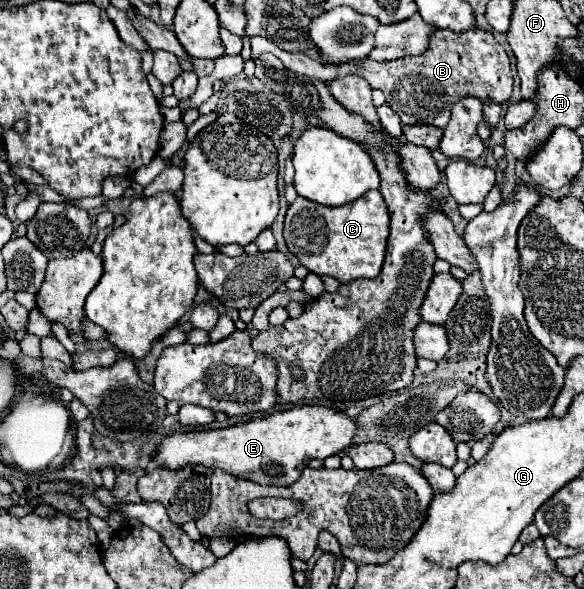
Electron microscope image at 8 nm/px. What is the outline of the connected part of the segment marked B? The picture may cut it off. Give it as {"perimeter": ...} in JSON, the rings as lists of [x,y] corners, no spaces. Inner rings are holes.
{"perimeter":[[[480,27],[470,29],[468,33],[452,33],[446,29],[434,29],[430,35],[428,49],[418,57],[402,57],[398,61],[372,61],[364,59],[358,63],[344,63],[344,65],[324,65],[304,57],[300,53],[284,53],[272,41],[264,37],[252,37],[252,55],[258,57],[260,53],[274,53],[278,59],[292,71],[316,77],[326,83],[344,75],[360,75],[370,83],[372,89],[382,89],[386,95],[386,103],[398,113],[404,125],[434,125],[444,129],[450,119],[450,109],[460,97],[474,95],[478,99],[492,99],[498,103],[506,103],[512,97],[512,73],[510,73],[510,59],[506,51],[496,43],[490,31]]]}

